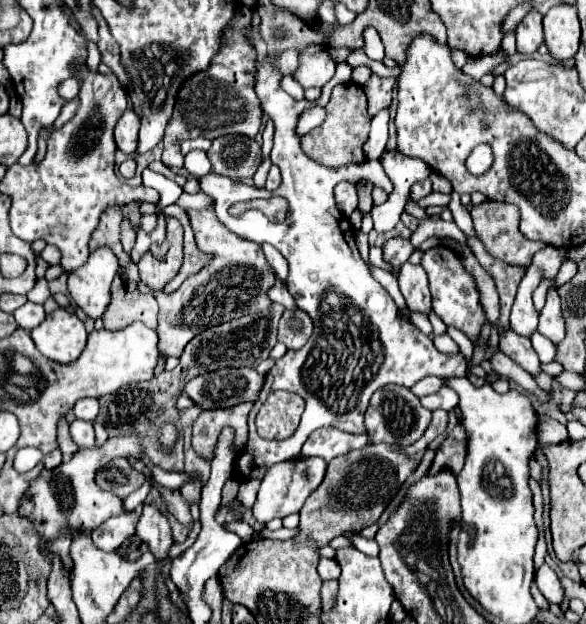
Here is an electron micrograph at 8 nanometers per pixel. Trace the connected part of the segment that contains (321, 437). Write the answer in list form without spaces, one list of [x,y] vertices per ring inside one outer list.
[[[332,426],[314,430],[310,434],[310,438],[306,440],[306,444],[302,446],[302,456],[320,456],[326,462],[330,462],[336,456],[344,456],[350,450],[362,448],[368,444],[368,436],[366,434],[348,434],[348,432],[340,432]]]

